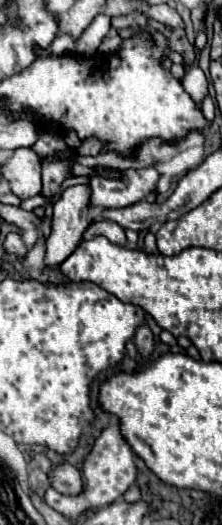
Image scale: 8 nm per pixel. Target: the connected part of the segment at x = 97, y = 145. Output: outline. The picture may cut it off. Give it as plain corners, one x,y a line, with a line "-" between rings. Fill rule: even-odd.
93,136
89,140
85,140
77,149
78,154
99,154
103,150
101,140
93,140

